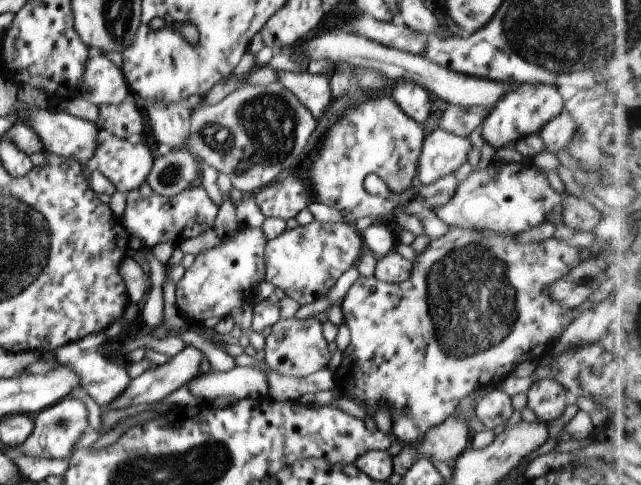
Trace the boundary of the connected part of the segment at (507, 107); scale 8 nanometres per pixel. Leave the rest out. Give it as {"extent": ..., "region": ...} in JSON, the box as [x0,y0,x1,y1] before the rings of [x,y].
{"extent":[482,84,565,150],"region":[[[548,84],[517,85],[506,90],[502,100],[496,100],[484,118],[482,133],[484,141],[489,142],[496,150],[516,144],[517,140],[540,132],[546,122],[556,118],[564,110],[565,98],[559,93],[558,87]]]}

